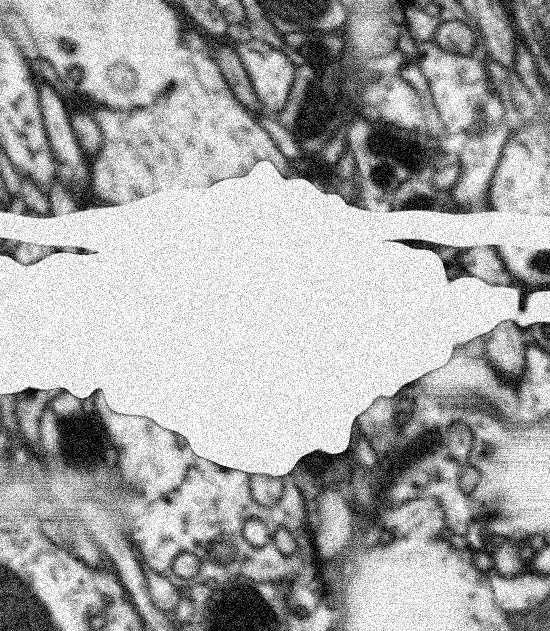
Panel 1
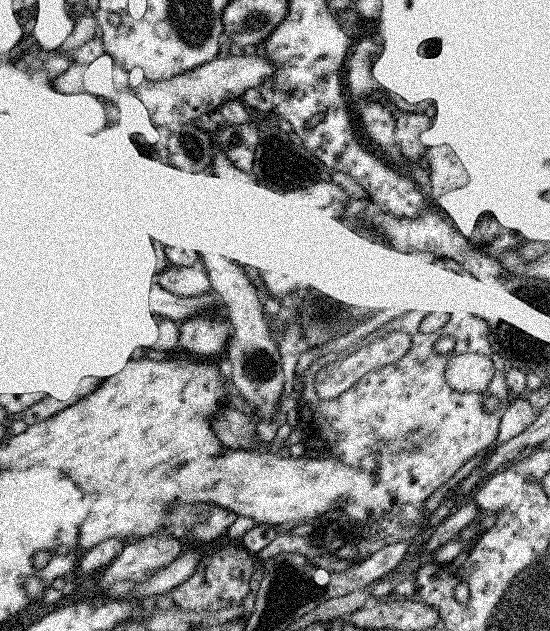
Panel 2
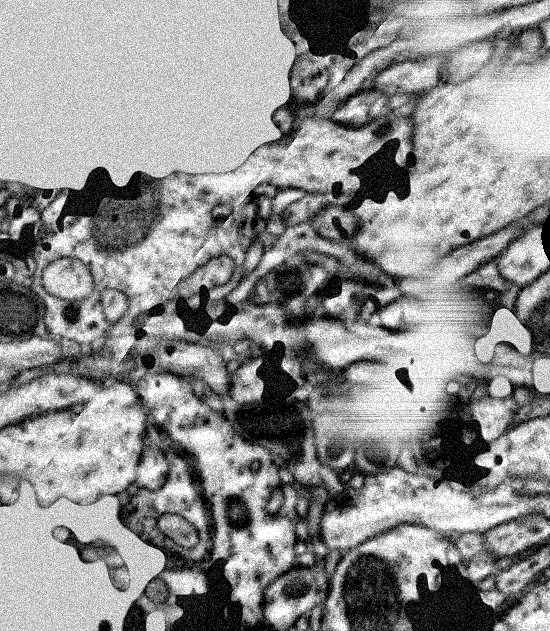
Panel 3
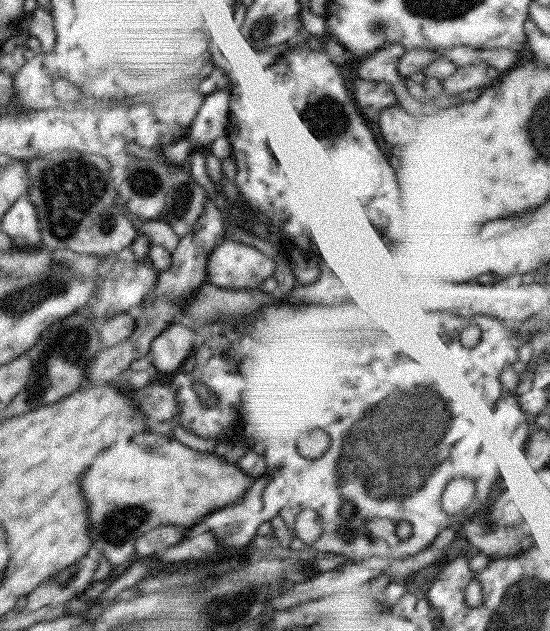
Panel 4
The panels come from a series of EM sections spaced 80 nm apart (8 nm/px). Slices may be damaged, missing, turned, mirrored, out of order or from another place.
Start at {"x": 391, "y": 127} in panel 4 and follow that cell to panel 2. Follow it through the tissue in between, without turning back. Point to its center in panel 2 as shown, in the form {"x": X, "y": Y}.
{"x": 414, "y": 129}

